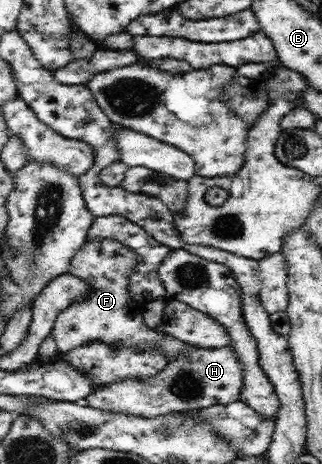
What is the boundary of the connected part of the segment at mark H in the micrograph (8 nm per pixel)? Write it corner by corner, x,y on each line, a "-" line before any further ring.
188,346
167,359
166,365
154,375
127,375
98,387
86,399
110,410
125,411
136,415
162,415
172,412
196,412
208,407
224,405
239,399
242,368
230,348
205,349

